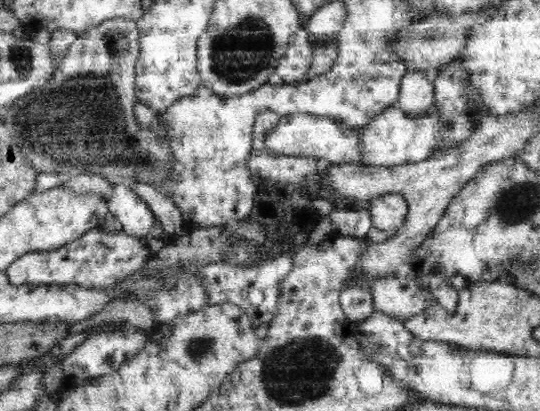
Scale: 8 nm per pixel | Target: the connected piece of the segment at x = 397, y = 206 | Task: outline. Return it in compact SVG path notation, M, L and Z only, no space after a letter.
M384 193L370 201L368 212L374 227L391 234L404 224L408 203L399 193Z

